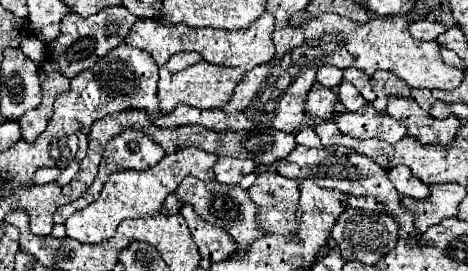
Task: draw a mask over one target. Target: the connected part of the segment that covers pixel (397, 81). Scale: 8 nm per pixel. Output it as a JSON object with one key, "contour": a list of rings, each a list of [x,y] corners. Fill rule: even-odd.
{"contour":[[[377,70],[371,76],[371,84],[373,84],[373,92],[377,94],[377,98],[369,106],[375,106],[375,110],[379,110],[379,112],[385,110],[389,96],[399,96],[399,98],[407,96],[407,98],[411,98],[411,88],[393,72]]]}

